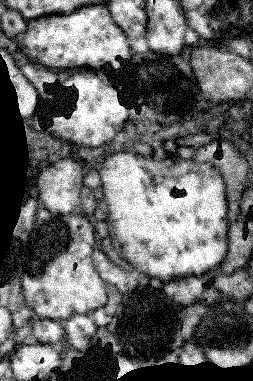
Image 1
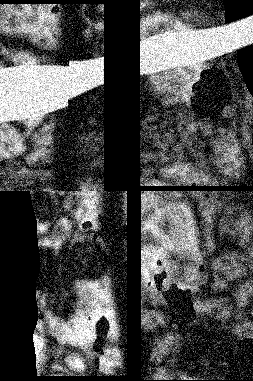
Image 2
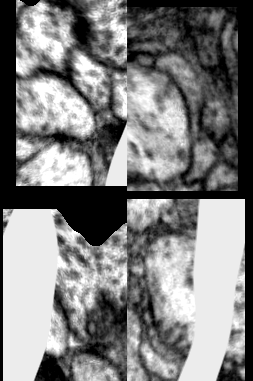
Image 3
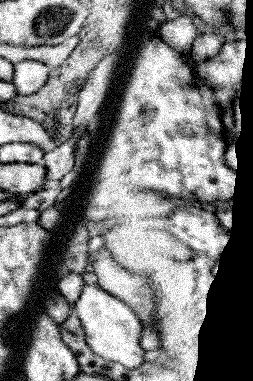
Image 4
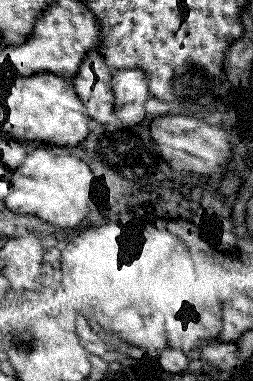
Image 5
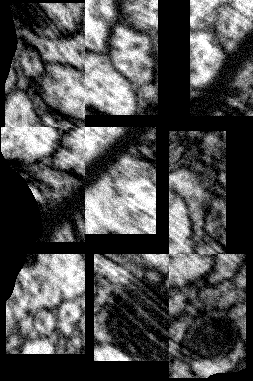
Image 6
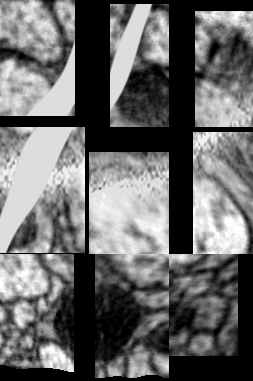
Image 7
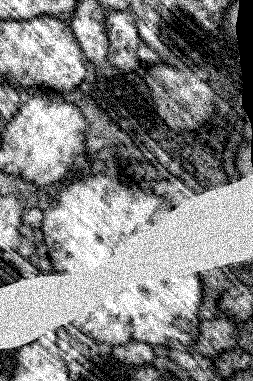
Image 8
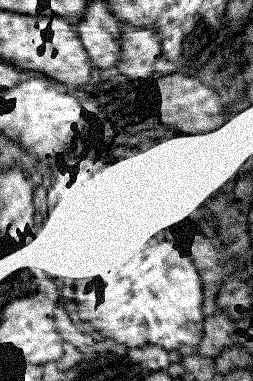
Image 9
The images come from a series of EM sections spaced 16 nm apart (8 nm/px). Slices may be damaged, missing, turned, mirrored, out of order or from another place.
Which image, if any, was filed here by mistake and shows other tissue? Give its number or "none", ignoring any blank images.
4

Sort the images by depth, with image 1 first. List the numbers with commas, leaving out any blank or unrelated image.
1, 6, 3, 7, 9, 8, 5, 2

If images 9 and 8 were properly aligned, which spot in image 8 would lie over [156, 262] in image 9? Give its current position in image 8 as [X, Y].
[141, 221]

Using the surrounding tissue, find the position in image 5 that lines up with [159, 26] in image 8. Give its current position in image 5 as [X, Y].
[172, 80]

